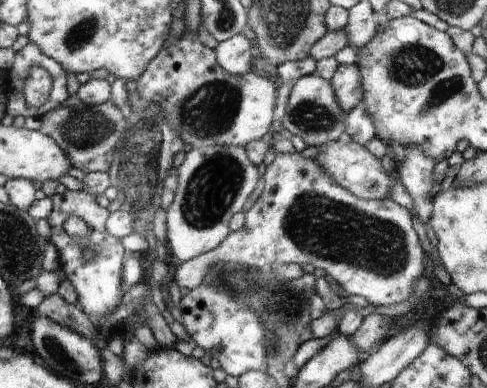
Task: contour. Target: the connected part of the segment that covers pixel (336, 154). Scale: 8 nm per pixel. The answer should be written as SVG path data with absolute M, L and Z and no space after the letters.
M341 138L320 146L316 159L319 159L320 166L323 166L324 170L337 183L340 183L340 186L347 188L360 199L381 201L384 198L389 198L388 196L392 192L395 180L391 174L384 170L381 160L376 158L376 155L373 155L367 147L354 142L352 139Z

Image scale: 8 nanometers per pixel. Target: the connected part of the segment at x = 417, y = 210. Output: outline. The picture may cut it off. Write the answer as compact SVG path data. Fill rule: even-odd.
M420 146L404 148L402 162L396 162L398 181L412 198L412 214L427 224L432 216L433 202L428 192L432 188L434 162Z

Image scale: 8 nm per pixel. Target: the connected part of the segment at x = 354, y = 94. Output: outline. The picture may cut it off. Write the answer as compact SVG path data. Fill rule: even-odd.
M358 63L339 64L330 81L336 100L344 112L349 113L364 97L361 73Z

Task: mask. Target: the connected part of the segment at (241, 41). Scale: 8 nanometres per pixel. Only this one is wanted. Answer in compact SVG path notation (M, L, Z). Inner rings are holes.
M242 33L235 34L232 38L219 42L215 54L224 70L242 76L250 72L252 66L252 42Z

